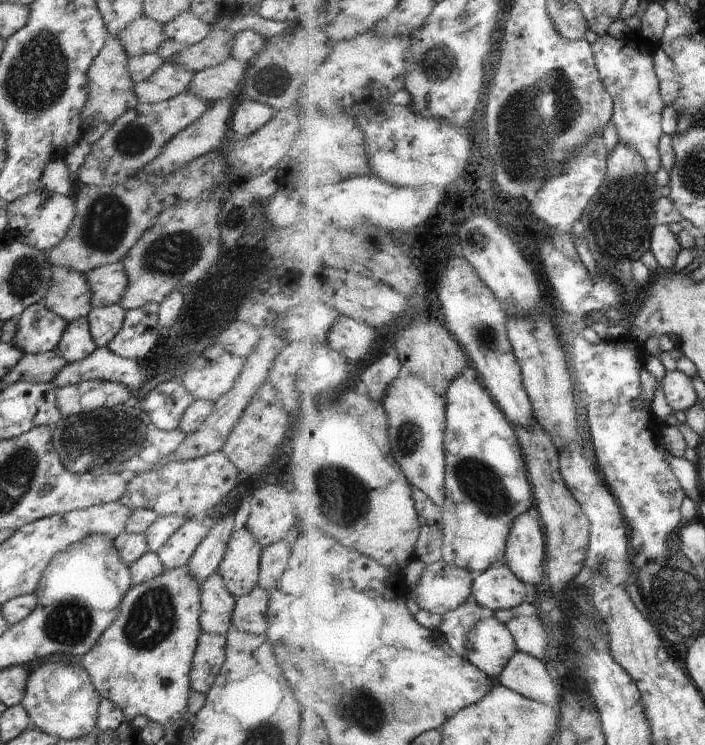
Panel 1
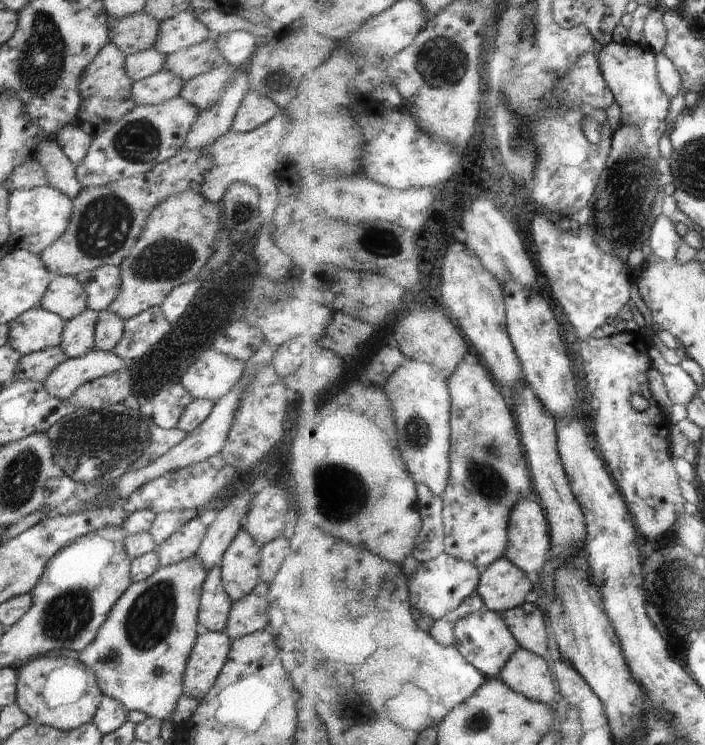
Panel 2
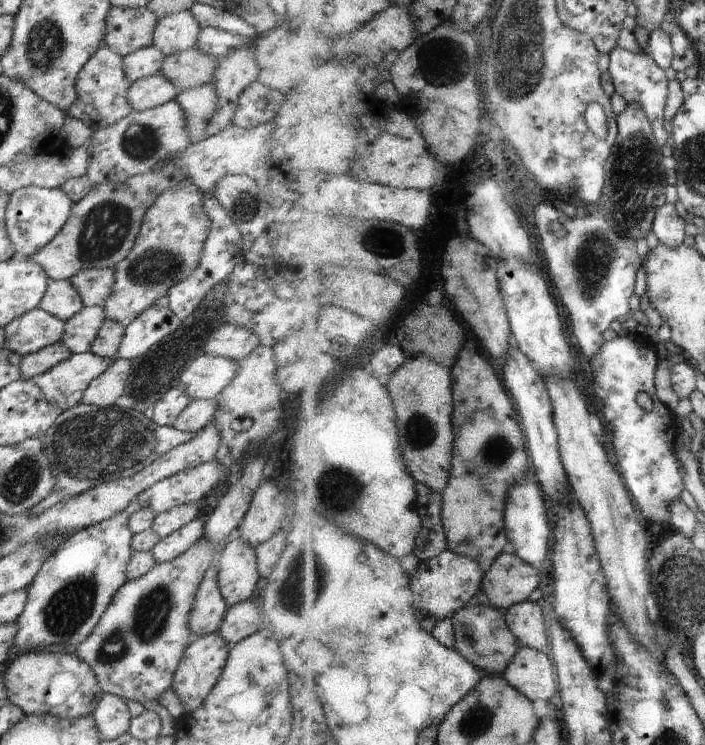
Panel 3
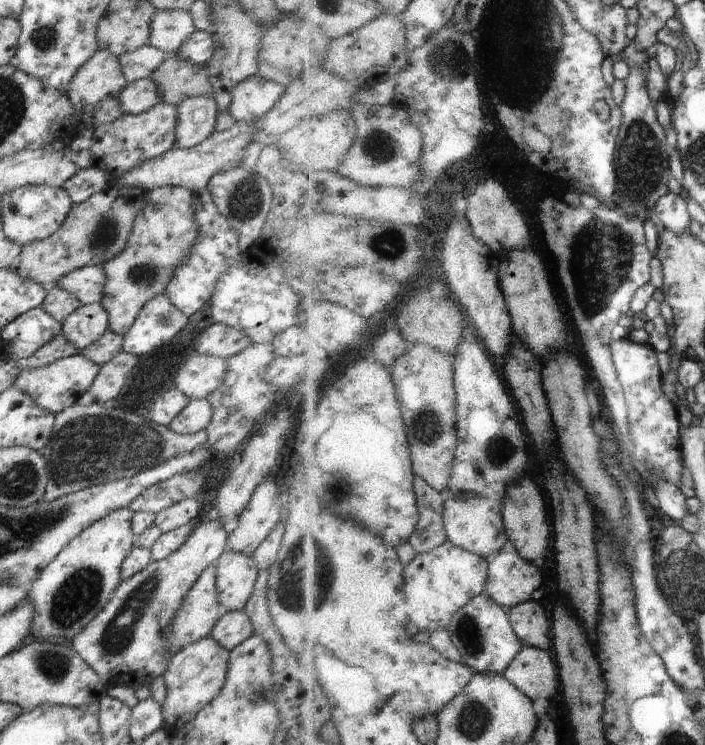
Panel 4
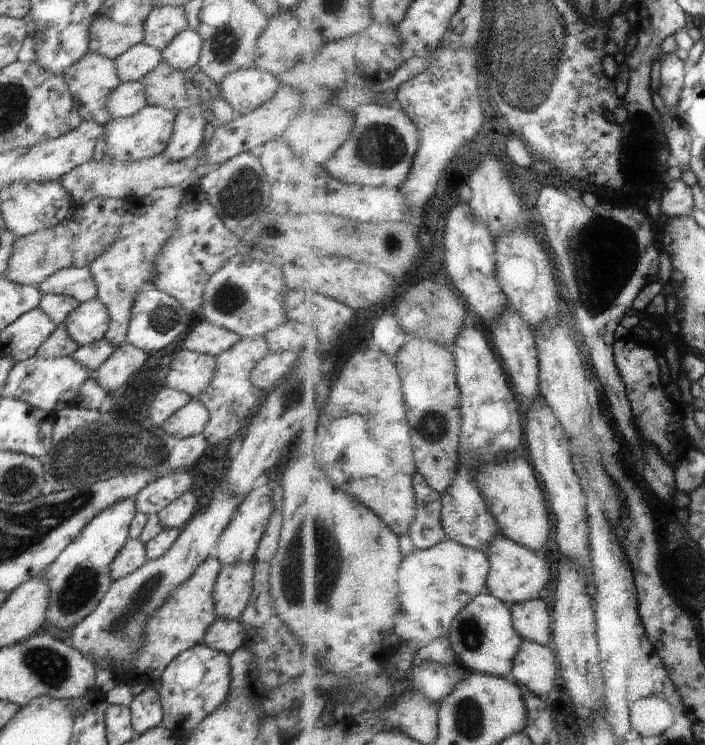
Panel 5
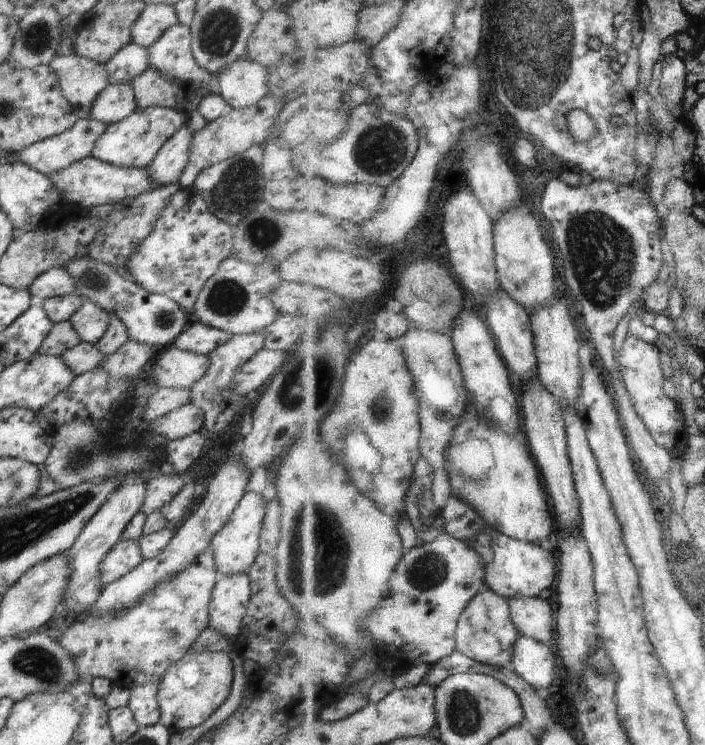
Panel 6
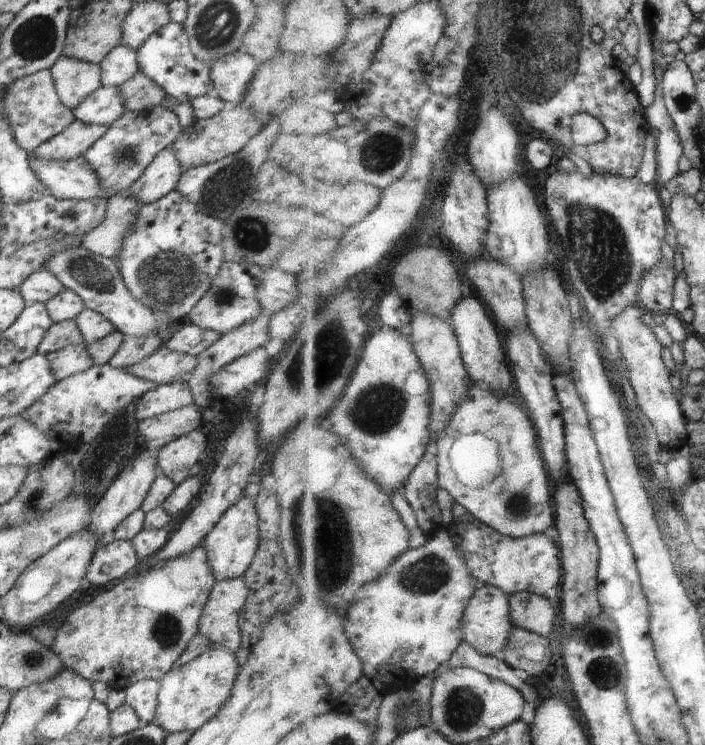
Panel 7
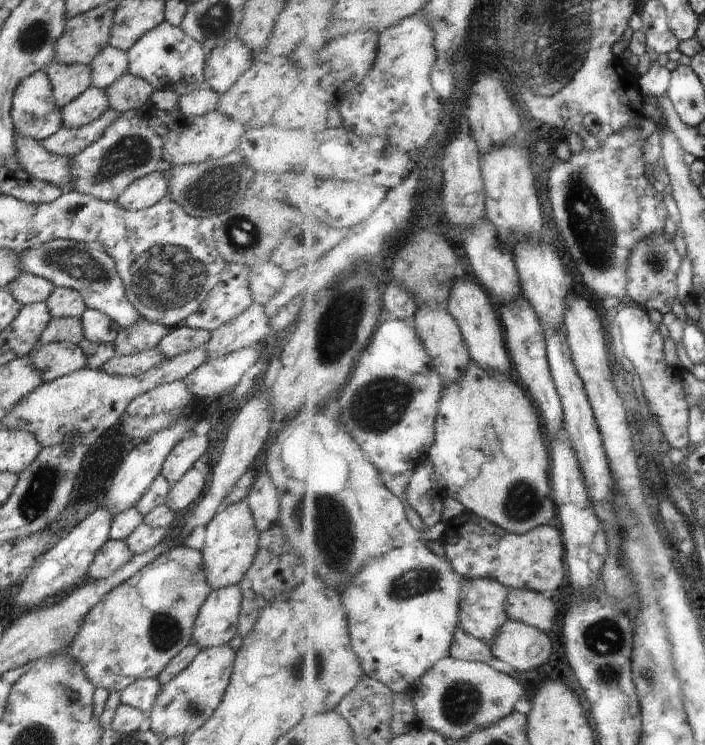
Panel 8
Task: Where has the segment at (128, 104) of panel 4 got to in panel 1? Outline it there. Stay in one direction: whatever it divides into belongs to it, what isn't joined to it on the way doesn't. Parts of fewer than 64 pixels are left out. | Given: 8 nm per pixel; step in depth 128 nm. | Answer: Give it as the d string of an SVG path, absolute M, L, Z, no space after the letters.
M164 61L164 65L155 74L152 74L149 80L144 80L142 83L134 83L134 91L140 103L162 103L187 92L194 76L195 73L185 68L182 64Z

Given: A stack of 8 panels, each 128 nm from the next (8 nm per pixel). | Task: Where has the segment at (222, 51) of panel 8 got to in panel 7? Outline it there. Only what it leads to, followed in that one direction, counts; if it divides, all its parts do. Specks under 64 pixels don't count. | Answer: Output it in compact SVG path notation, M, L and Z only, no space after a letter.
M244 50L222 56L210 66L213 93L223 101L242 105L244 92L258 70L259 62Z

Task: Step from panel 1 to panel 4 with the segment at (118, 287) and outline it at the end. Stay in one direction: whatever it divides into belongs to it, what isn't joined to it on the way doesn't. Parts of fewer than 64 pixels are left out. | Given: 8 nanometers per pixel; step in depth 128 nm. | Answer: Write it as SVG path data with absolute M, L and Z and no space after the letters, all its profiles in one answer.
M83 267L55 283L67 292L75 295L82 305L101 303L106 285L105 272L101 267Z

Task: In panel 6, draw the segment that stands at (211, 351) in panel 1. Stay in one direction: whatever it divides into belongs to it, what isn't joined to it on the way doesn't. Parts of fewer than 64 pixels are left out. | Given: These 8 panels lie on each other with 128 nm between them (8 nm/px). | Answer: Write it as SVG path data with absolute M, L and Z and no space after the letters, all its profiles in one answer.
M173 344L162 349L151 374L157 387L189 389L210 368L208 355L194 354Z

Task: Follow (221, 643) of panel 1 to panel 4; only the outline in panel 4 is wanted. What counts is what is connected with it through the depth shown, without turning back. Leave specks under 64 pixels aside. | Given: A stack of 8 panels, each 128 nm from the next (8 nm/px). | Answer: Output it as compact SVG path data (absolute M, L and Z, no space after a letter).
M211 637L186 645L174 653L163 675L168 690L161 707L164 723L172 722L174 728L180 728L180 720L192 721L221 692L226 681L228 662L228 650Z

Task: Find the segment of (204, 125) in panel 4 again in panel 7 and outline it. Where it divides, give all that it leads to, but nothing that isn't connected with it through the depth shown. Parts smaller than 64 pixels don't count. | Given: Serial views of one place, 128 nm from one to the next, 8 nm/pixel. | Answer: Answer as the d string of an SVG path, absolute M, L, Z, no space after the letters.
M170 145L154 158L128 190L138 200L138 204L147 205L174 191L180 174L180 162Z

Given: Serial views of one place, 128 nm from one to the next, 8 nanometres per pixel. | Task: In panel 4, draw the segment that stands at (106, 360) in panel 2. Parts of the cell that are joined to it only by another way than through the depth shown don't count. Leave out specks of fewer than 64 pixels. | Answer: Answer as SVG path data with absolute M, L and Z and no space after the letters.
M79 353L78 355L55 361L46 367L30 370L22 368L14 382L14 386L28 393L37 406L47 412L52 412L52 415L55 416L62 413L62 410L85 401L84 394L89 392L90 386L99 374L100 368L100 365L96 365Z

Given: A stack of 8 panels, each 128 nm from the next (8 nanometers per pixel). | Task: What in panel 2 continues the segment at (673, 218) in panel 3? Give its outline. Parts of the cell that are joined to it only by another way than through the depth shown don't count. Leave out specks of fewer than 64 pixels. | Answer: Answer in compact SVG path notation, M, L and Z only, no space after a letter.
M665 215L658 218L651 234L651 248L660 257L660 260L674 260L680 252L680 246L684 244L685 237L680 236L676 222Z

